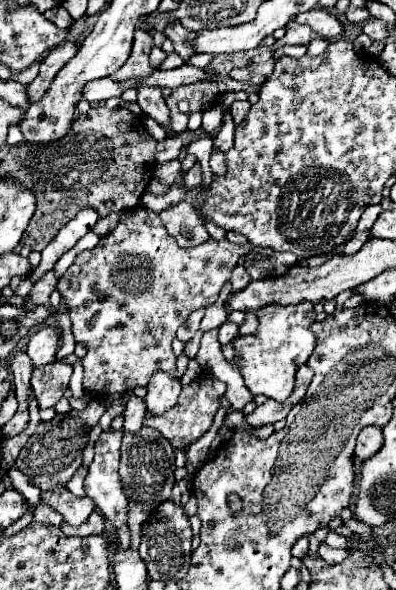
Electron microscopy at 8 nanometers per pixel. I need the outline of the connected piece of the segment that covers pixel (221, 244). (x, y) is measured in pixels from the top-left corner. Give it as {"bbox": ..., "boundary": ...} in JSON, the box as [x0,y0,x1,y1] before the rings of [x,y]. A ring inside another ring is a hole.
{"bbox":[58,207,250,399],"boundary":[[[143,207],[127,210],[116,229],[100,237],[100,243],[94,249],[82,251],[58,281],[58,291],[70,309],[74,339],[86,347],[86,357],[82,359],[84,391],[104,399],[110,395],[126,395],[134,387],[146,387],[156,371],[178,377],[176,357],[170,347],[176,329],[192,311],[218,301],[220,289],[230,281],[232,267],[238,257],[248,251],[250,243],[234,245],[228,239],[210,239],[198,247],[180,249],[157,213]]]}

